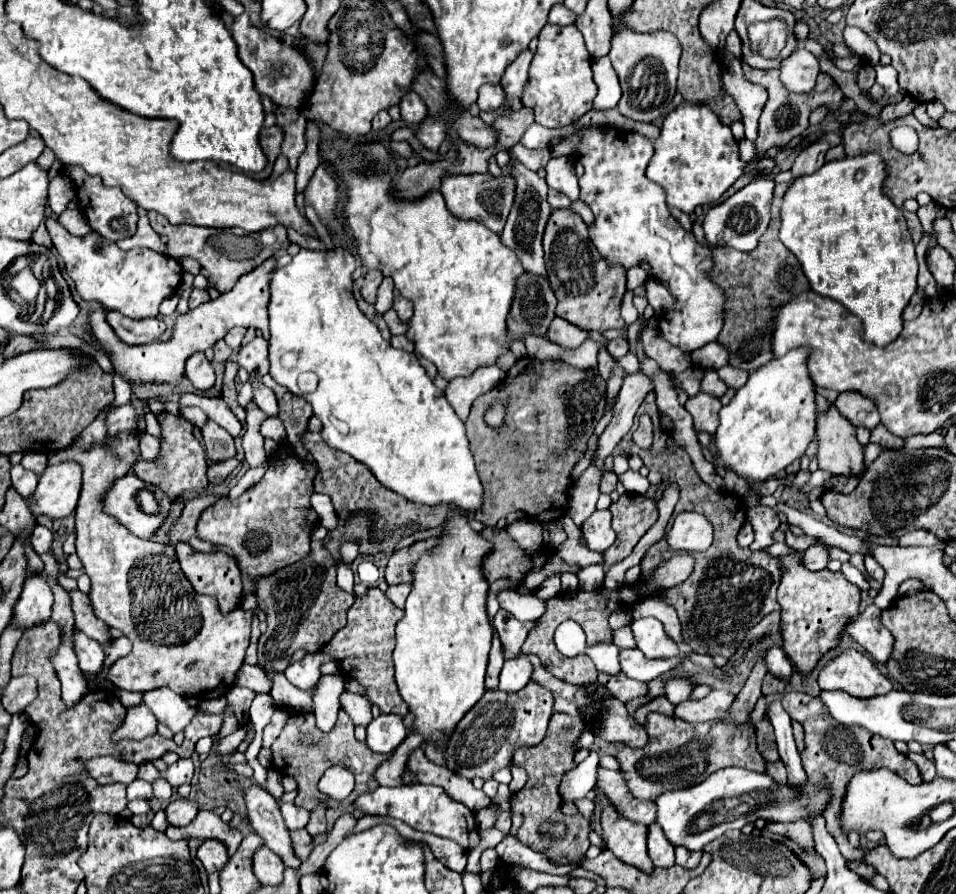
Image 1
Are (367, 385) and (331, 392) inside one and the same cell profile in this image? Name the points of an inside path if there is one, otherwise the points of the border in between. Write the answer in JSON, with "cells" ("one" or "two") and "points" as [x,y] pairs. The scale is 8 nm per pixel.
{"cells":"one","points":[[337,392]]}

